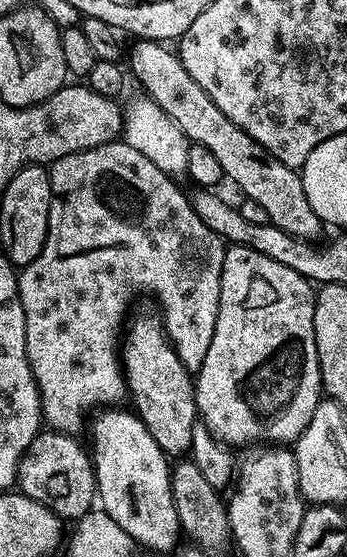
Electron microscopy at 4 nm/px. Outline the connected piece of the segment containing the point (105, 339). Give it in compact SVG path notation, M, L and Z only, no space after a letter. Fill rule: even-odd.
M124 139L105 141L102 145L96 145L90 149L77 149L73 153L67 153L52 162L48 166L51 179L51 211L49 212L49 234L43 243L43 251L31 264L20 270L17 282L19 283L19 299L23 303L23 315L27 327L27 359L31 371L37 380L37 389L41 392L41 412L44 420L49 421L53 427L69 427L65 425L77 425L85 417L88 409L101 405L104 401L117 401L121 396L126 396L127 386L125 375L119 356L119 342L123 337L123 326L126 324L125 312L129 309L133 297L140 293L154 293L161 304L160 312L163 314L165 332L173 342L179 359L186 369L196 371L200 369L203 359L207 359L207 347L211 347L211 335L215 335L215 319L219 315L219 291L221 290L221 272L223 271L223 259L225 258L226 242L218 235L199 215L195 215L193 202L180 189L174 178L168 177L147 155L131 147Z

